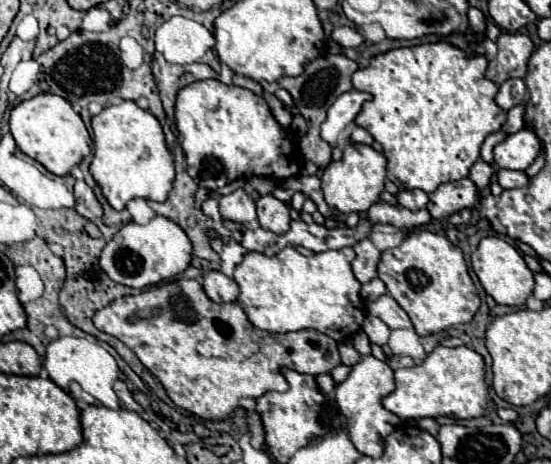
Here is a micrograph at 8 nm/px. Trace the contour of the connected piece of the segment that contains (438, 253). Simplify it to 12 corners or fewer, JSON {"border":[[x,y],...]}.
{"border":[[430,230],[382,252],[378,278],[420,336],[470,322],[462,250]]}

